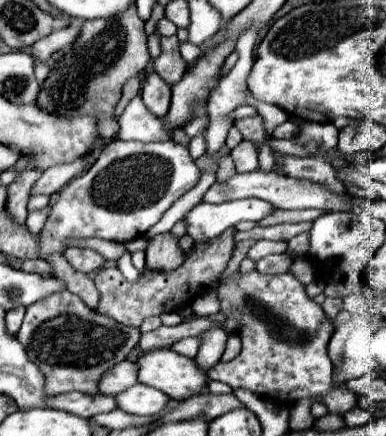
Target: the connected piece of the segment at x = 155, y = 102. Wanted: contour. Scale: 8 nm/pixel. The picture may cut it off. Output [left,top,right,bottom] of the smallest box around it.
[142,72,170,118]

